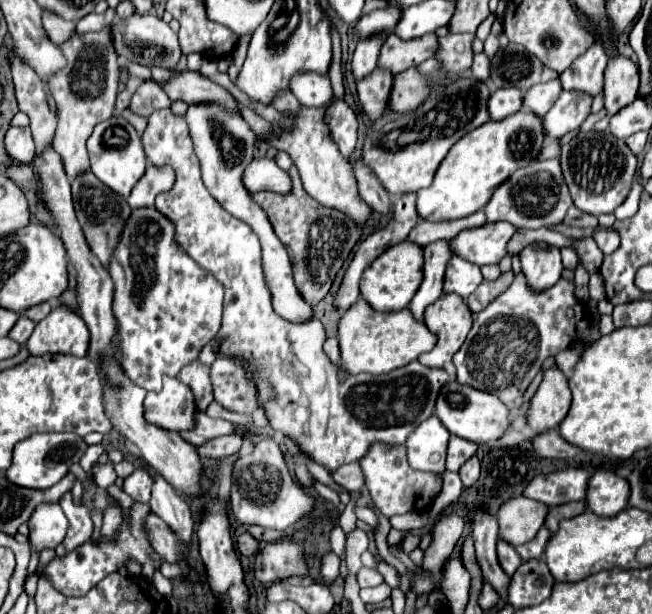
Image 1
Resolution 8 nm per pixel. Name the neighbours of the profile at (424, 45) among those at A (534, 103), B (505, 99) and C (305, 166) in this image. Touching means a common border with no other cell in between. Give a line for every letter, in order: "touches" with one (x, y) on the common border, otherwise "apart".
A: apart
B: apart
C: apart

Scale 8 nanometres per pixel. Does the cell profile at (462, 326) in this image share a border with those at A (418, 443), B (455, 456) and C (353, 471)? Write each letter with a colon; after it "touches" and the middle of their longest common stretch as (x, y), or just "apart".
A: apart
B: apart
C: apart

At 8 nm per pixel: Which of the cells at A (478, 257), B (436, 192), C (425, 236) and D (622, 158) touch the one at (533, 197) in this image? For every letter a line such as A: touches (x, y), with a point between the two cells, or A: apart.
A: touches (504, 221)
B: touches (505, 180)
C: touches (484, 216)
D: touches (565, 181)

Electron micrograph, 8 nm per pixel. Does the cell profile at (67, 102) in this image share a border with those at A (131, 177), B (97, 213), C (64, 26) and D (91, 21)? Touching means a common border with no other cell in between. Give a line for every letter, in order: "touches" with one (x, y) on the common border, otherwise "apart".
A: touches (88, 139)
B: touches (79, 174)
C: touches (68, 39)
D: touches (92, 31)

